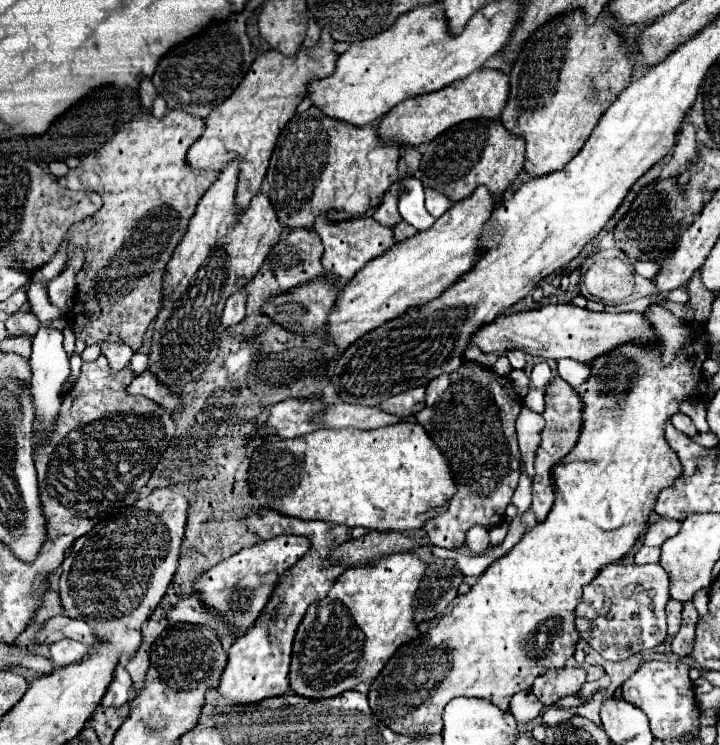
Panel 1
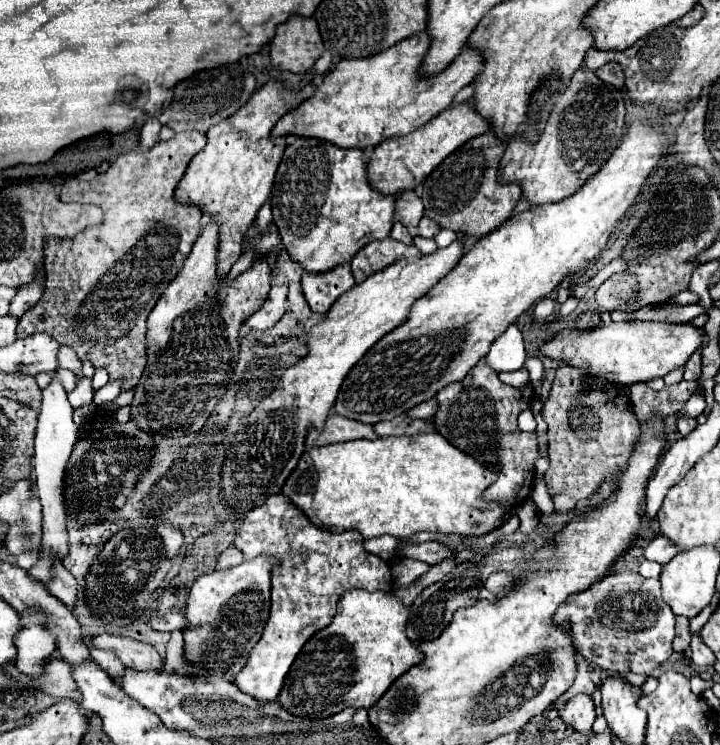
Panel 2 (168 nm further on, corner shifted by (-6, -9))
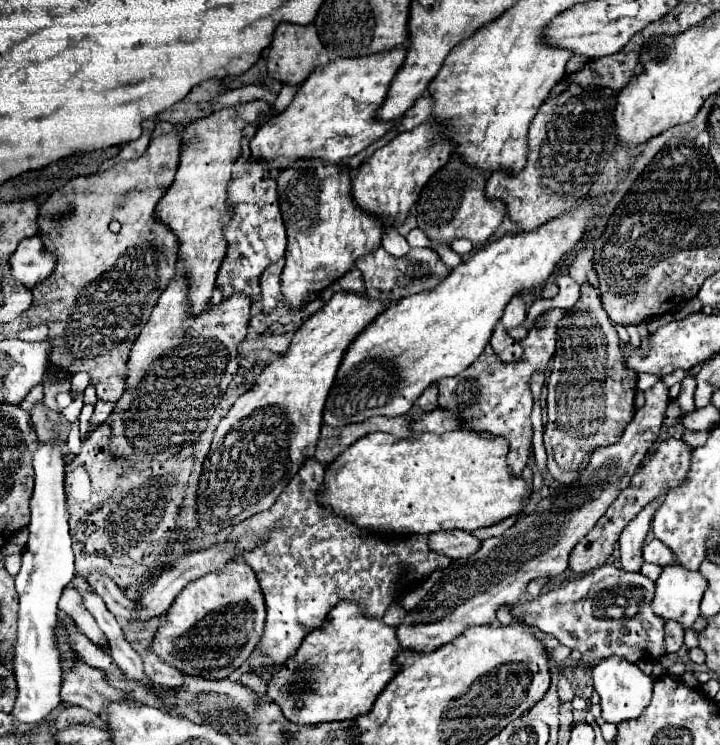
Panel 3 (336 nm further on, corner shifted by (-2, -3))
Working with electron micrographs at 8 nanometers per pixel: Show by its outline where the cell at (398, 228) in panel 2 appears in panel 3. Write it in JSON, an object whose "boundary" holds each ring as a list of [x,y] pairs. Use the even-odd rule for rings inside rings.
{"boundary":[[[388,227],[388,229],[384,231],[382,247],[384,247],[390,255],[394,255],[394,257],[402,257],[402,255],[406,255],[406,253],[410,251],[406,239],[404,239],[394,227]]]}

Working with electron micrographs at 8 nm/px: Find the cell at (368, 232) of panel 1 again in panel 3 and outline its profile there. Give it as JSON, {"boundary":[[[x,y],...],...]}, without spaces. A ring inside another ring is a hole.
{"boundary":[[[380,247],[378,251],[360,259],[356,267],[362,271],[366,279],[366,295],[370,295],[370,299],[382,299],[382,295],[394,295],[394,301],[398,301],[418,291],[430,291],[430,287],[438,287],[440,279],[446,279],[446,275],[450,275],[450,269],[442,263],[442,259],[438,259],[438,253],[430,247],[412,249],[408,255],[400,259],[388,255],[384,247]]]}

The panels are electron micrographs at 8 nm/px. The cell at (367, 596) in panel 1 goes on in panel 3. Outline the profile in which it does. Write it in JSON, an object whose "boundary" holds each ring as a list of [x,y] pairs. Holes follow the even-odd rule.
{"boundary":[[[340,601],[326,617],[324,625],[310,631],[298,651],[286,659],[286,663],[276,671],[276,675],[268,683],[268,699],[274,701],[288,721],[298,725],[320,725],[332,721],[352,721],[360,715],[366,715],[378,693],[386,687],[386,681],[396,673],[394,657],[398,653],[396,629],[382,623],[382,619],[362,617],[360,607],[352,601]]]}

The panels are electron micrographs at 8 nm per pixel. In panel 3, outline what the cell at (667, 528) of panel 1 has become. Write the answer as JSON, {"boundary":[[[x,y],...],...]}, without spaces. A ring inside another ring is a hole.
{"boundary":[[[652,539],[650,543],[644,545],[642,557],[644,557],[644,561],[656,563],[656,565],[662,565],[662,567],[670,565],[674,561],[674,553],[664,543],[660,543],[658,539]]]}

